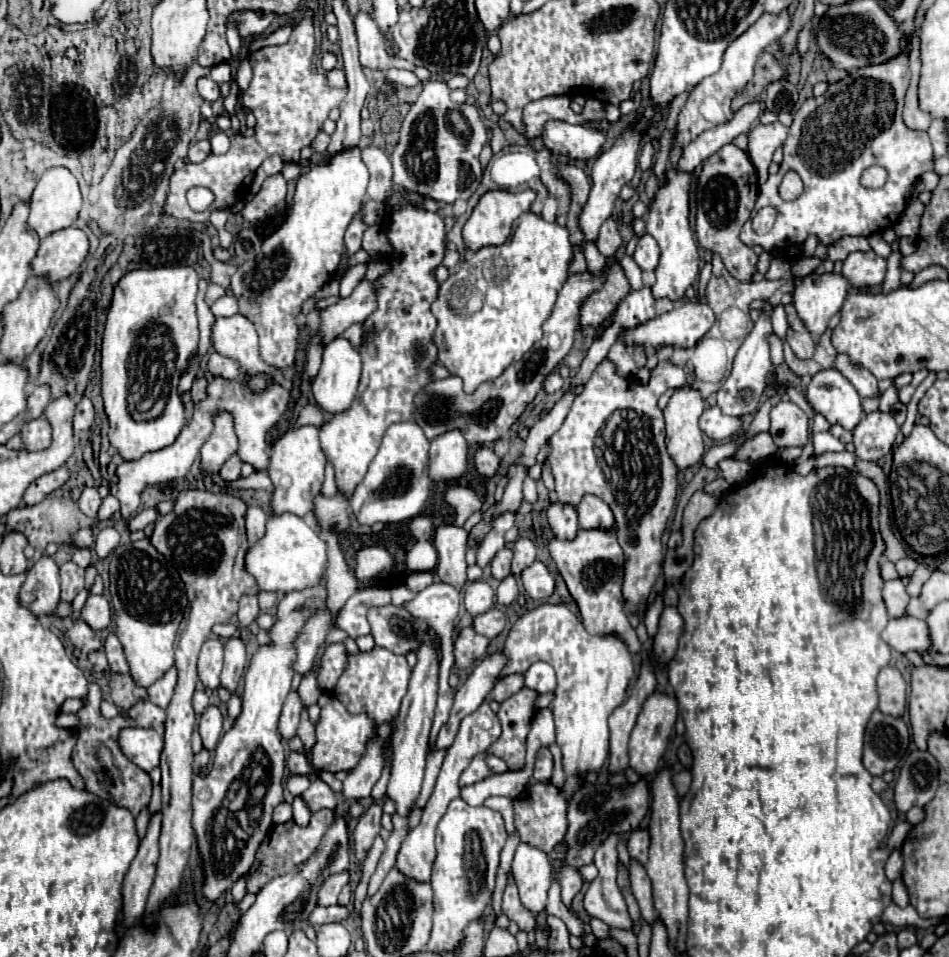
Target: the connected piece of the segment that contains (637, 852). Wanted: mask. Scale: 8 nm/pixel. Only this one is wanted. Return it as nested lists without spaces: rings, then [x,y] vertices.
[[[634,830],[628,838],[628,852],[634,860],[644,864],[648,858],[648,846],[650,846],[650,832],[648,830]]]

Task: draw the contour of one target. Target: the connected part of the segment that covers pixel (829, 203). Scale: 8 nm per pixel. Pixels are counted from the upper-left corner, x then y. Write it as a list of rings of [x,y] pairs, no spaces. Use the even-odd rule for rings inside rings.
[[[902,36],[902,54],[898,58],[890,58],[890,62],[874,64],[874,66],[864,66],[854,72],[850,72],[844,80],[838,80],[836,84],[830,84],[828,90],[818,96],[818,98],[808,98],[800,110],[794,114],[794,122],[788,130],[788,138],[784,142],[784,160],[780,164],[780,170],[760,186],[760,194],[756,200],[754,212],[758,212],[764,206],[772,206],[778,216],[774,222],[774,228],[768,234],[758,236],[752,230],[752,222],[748,220],[742,226],[740,240],[746,246],[762,246],[766,252],[780,252],[784,260],[794,262],[802,256],[802,246],[810,234],[818,238],[820,244],[830,246],[836,240],[844,236],[872,236],[878,234],[886,228],[892,228],[900,214],[906,208],[908,198],[912,196],[912,186],[914,182],[928,170],[932,170],[932,144],[926,132],[920,130],[910,130],[906,128],[902,120],[902,110],[904,110],[904,94],[910,84],[910,68],[908,68],[908,52],[910,52],[910,36]],[[868,166],[882,166],[888,172],[888,180],[882,188],[870,190],[860,184],[860,174]],[[794,170],[802,176],[804,182],[804,192],[800,198],[786,202],[778,194],[778,186],[782,176]]]

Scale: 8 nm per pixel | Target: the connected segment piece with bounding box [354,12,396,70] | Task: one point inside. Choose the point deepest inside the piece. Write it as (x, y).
(373, 54)

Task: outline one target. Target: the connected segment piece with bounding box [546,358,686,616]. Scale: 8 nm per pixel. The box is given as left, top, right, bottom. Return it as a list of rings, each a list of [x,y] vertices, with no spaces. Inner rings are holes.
[[[606,358],[592,374],[584,392],[572,402],[564,424],[548,438],[550,454],[546,456],[546,464],[556,482],[558,502],[578,506],[578,502],[586,494],[594,494],[602,498],[614,518],[616,518],[616,538],[624,550],[624,582],[622,582],[622,596],[624,608],[628,612],[636,612],[644,616],[650,592],[662,572],[662,534],[666,530],[668,518],[674,510],[674,500],[678,492],[678,470],[664,446],[664,416],[658,408],[658,398],[668,388],[682,388],[686,384],[686,374],[680,366],[670,362],[658,362],[658,366],[650,374],[648,384],[640,384],[638,380],[620,378],[614,372],[614,364]]]

